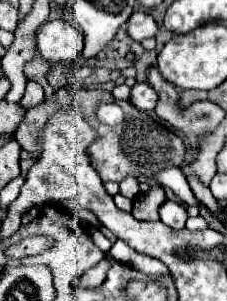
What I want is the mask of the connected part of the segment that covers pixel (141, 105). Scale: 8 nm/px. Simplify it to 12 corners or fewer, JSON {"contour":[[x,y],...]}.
{"contour":[[136,83],[130,103],[152,111],[158,95],[148,83]]}

